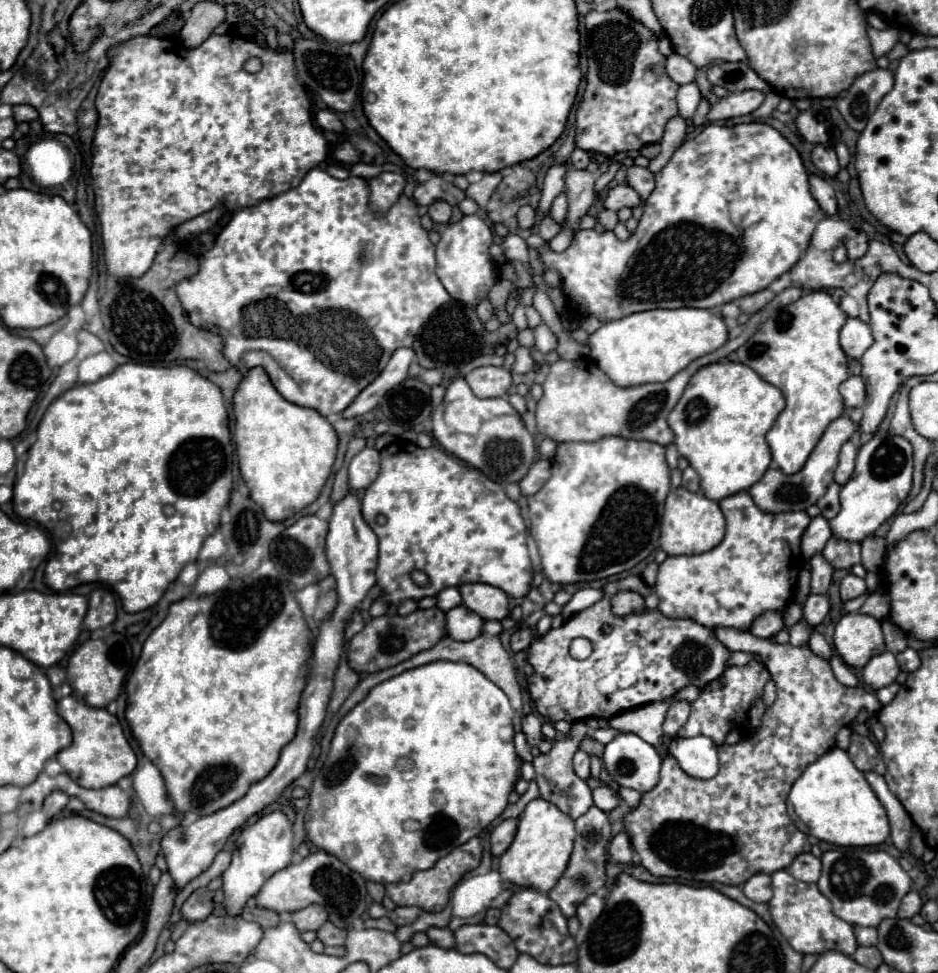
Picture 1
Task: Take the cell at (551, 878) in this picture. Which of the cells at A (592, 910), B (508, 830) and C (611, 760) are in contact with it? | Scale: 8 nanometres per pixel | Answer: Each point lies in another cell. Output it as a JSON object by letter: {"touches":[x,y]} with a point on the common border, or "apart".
{"A":"apart","B":{"touches":[512,839]},"C":"apart"}

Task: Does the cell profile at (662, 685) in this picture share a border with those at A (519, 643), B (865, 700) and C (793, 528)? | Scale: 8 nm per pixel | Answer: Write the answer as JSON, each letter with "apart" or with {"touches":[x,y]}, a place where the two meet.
{"A":{"touches":[530,644]},"B":{"touches":[721,642]},"C":{"touches":[684,618]}}

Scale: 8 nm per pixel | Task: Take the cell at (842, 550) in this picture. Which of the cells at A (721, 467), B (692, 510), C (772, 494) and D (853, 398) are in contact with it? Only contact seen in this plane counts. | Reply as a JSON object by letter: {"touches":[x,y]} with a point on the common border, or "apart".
{"A":"apart","B":"apart","C":"apart","D":"apart"}

